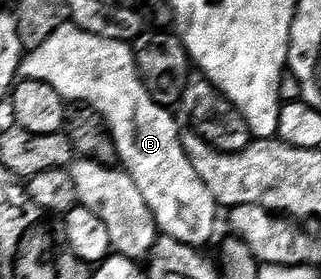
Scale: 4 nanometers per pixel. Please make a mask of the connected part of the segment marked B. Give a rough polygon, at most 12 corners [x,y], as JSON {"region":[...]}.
{"region":[[65,23],[19,77],[107,123],[160,234],[204,247],[217,206],[125,41]]}

